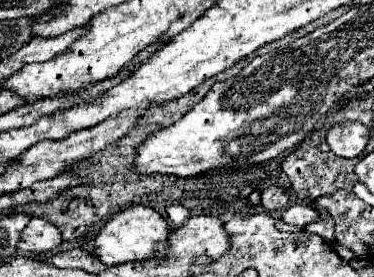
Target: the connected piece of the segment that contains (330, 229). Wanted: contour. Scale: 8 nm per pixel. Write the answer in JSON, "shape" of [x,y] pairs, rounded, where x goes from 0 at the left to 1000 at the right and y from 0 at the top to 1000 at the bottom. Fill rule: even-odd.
{"shape":[[[850,755],[856,769],[856,791],[829,805],[824,819],[813,819],[818,834],[834,834],[834,841],[850,841],[856,856],[866,856],[877,877],[893,877],[893,791],[877,776],[872,755]]]}

